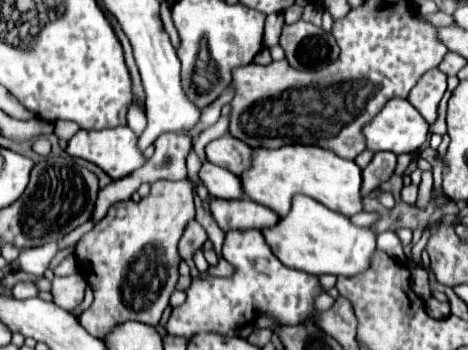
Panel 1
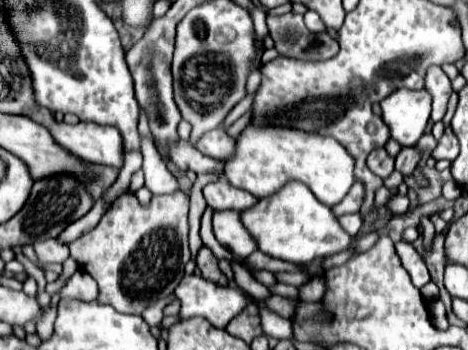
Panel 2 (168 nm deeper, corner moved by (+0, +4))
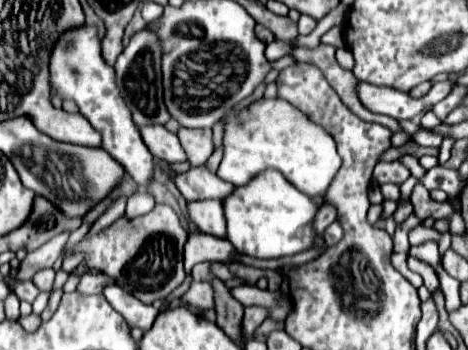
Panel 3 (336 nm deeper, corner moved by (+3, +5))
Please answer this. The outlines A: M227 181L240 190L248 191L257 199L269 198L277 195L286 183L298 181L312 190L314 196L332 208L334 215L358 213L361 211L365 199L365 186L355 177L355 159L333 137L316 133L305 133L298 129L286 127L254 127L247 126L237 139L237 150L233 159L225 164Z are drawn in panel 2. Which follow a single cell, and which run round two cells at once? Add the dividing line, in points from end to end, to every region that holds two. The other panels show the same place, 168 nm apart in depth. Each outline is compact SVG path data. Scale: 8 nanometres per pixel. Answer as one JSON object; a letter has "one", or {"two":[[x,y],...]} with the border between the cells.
{"A":{"two":[[357,180],[349,188],[345,196],[336,205],[330,207]]}}

